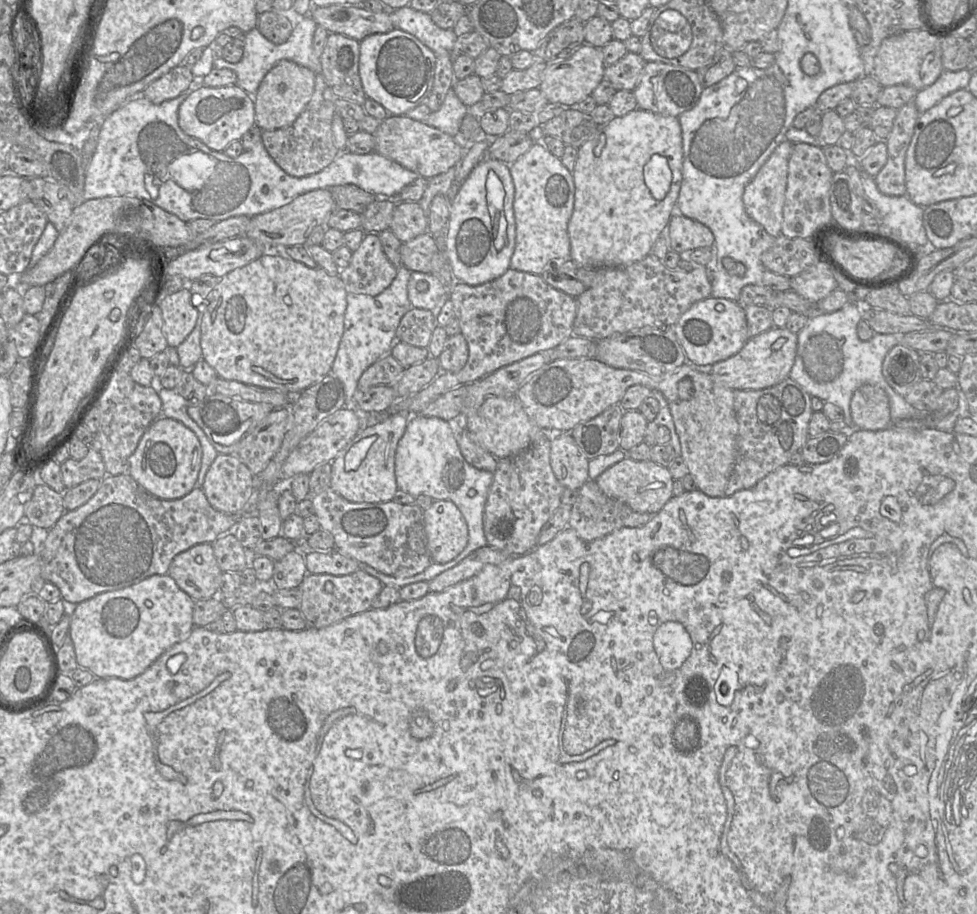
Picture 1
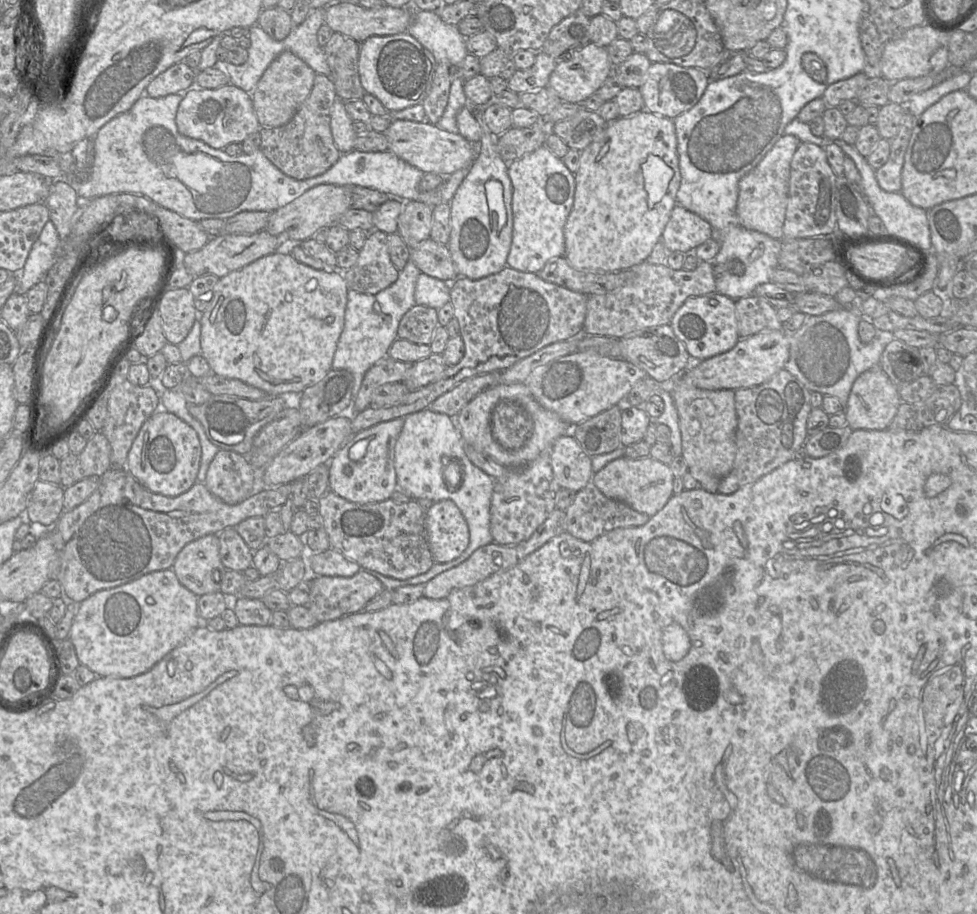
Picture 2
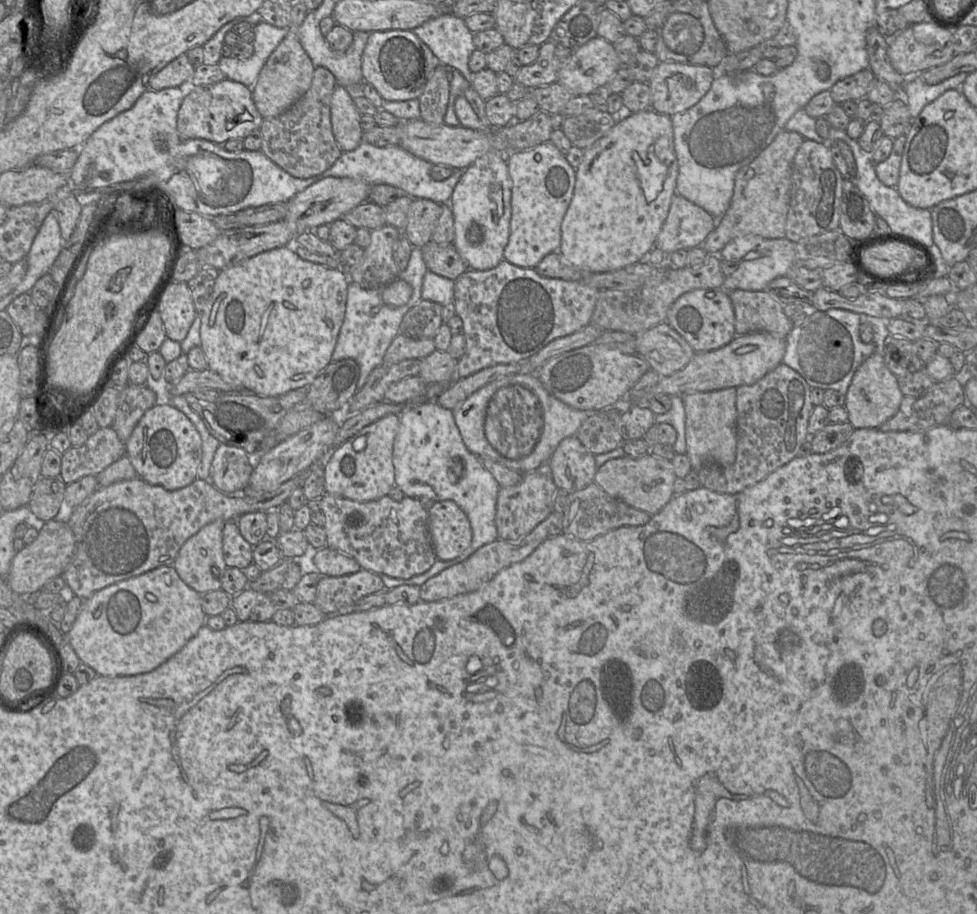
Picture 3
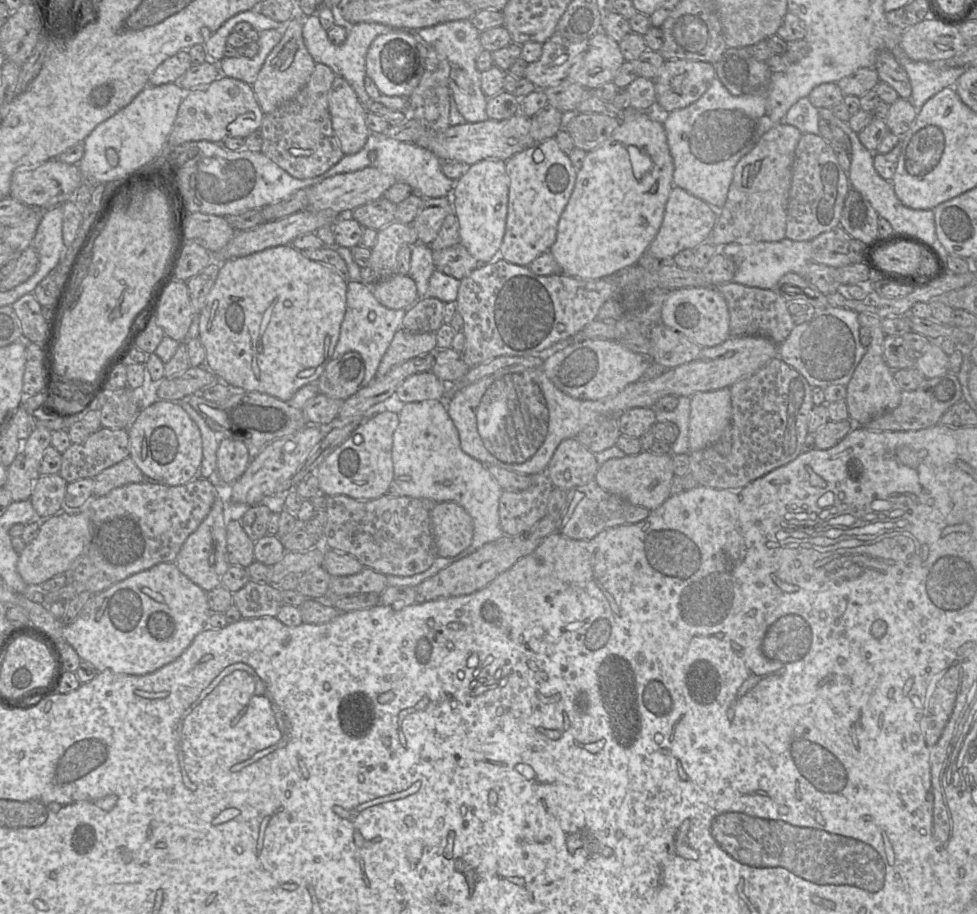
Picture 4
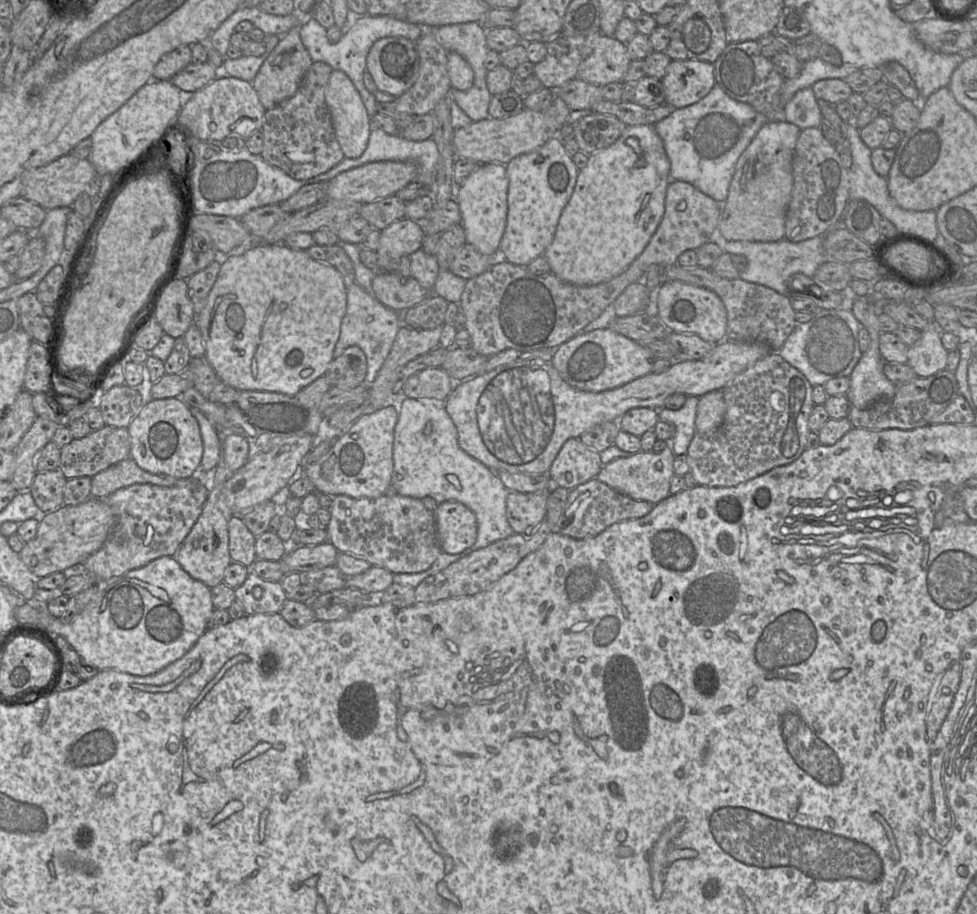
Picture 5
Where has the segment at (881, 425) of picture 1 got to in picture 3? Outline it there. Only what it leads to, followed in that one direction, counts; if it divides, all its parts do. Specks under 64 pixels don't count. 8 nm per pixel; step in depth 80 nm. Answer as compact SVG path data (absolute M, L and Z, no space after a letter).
M860 314L860 321L862 323L869 323L874 331L874 337L872 343L875 345L875 352L869 356L856 370L851 384L848 388L848 391L845 395L845 404L844 407L848 412L848 422L855 428L879 428L882 424L884 424L887 420L893 417L899 410L900 404L904 395L902 394L898 380L896 376L887 368L884 359L883 359L883 347L886 338L890 335L887 325L888 320L866 315Z

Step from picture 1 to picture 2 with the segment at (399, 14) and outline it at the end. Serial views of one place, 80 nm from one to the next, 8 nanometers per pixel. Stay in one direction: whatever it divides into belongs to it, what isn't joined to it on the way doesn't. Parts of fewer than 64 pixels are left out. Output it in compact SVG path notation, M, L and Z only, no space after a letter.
M413 10L412 21L407 32L429 49L438 63L449 63L452 67L457 68L468 54L467 38L459 32L457 25L445 23L437 11Z

